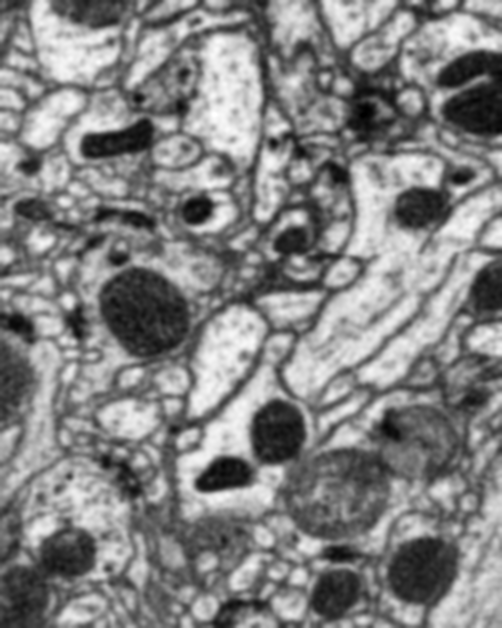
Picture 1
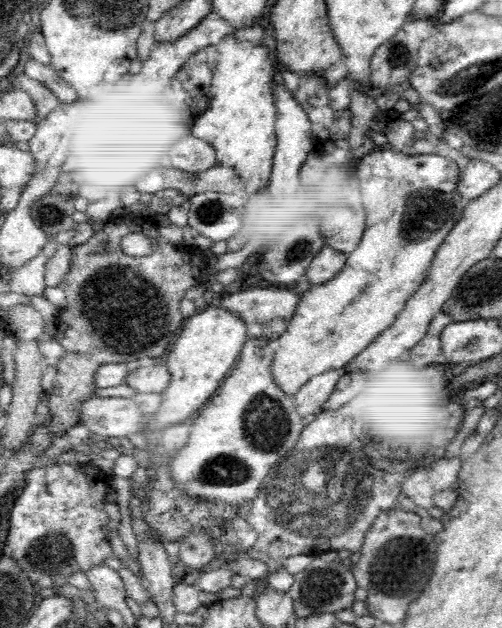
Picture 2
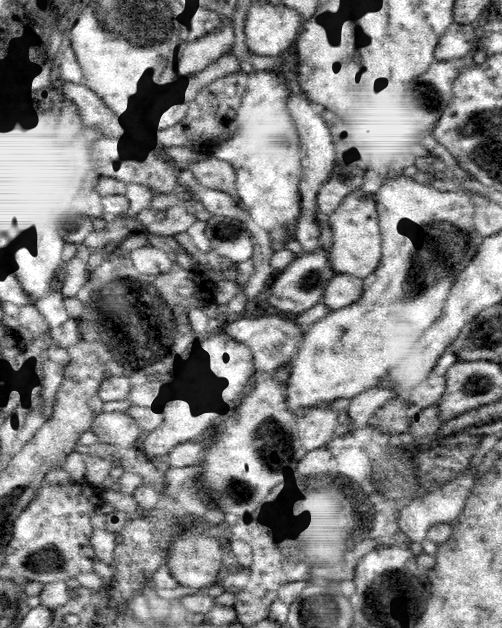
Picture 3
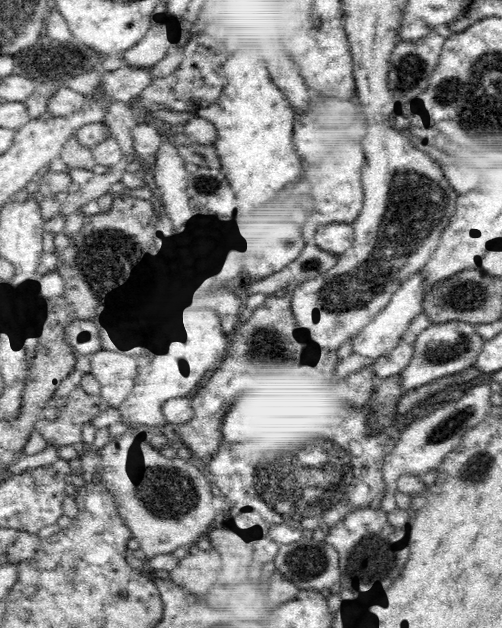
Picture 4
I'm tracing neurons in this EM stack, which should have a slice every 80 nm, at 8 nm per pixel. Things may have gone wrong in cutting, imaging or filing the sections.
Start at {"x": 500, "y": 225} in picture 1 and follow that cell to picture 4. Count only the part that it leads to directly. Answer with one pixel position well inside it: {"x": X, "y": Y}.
{"x": 499, "y": 261}

